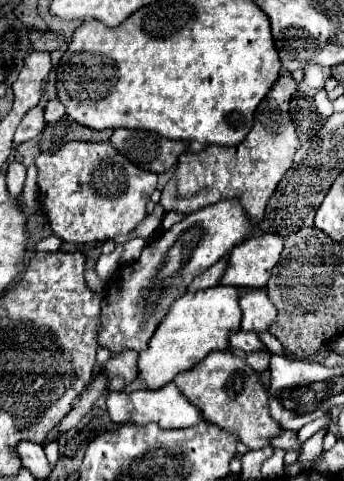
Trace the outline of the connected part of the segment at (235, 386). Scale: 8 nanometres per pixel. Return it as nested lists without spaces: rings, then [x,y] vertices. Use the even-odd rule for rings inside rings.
[[[231,349],[211,351],[193,369],[179,373],[175,377],[175,385],[193,405],[201,409],[209,423],[229,429],[229,433],[235,433],[251,451],[271,445],[271,439],[283,431],[279,425],[275,425],[267,409],[267,387],[261,381],[261,373],[251,369],[241,357],[233,355]]]

